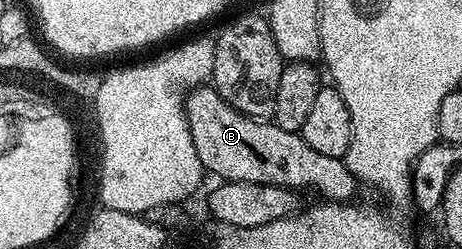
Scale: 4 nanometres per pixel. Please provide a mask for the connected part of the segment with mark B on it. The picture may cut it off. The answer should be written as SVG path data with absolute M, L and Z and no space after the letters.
M198 86L188 93L183 100L185 117L191 130L191 142L195 146L195 154L199 154L199 162L206 173L214 172L222 181L235 183L270 184L304 190L310 188L318 192L320 199L325 202L349 202L354 198L359 182L351 174L342 158L327 158L327 154L318 154L311 150L300 132L283 130L275 123L265 118L248 116L231 107L212 86Z

